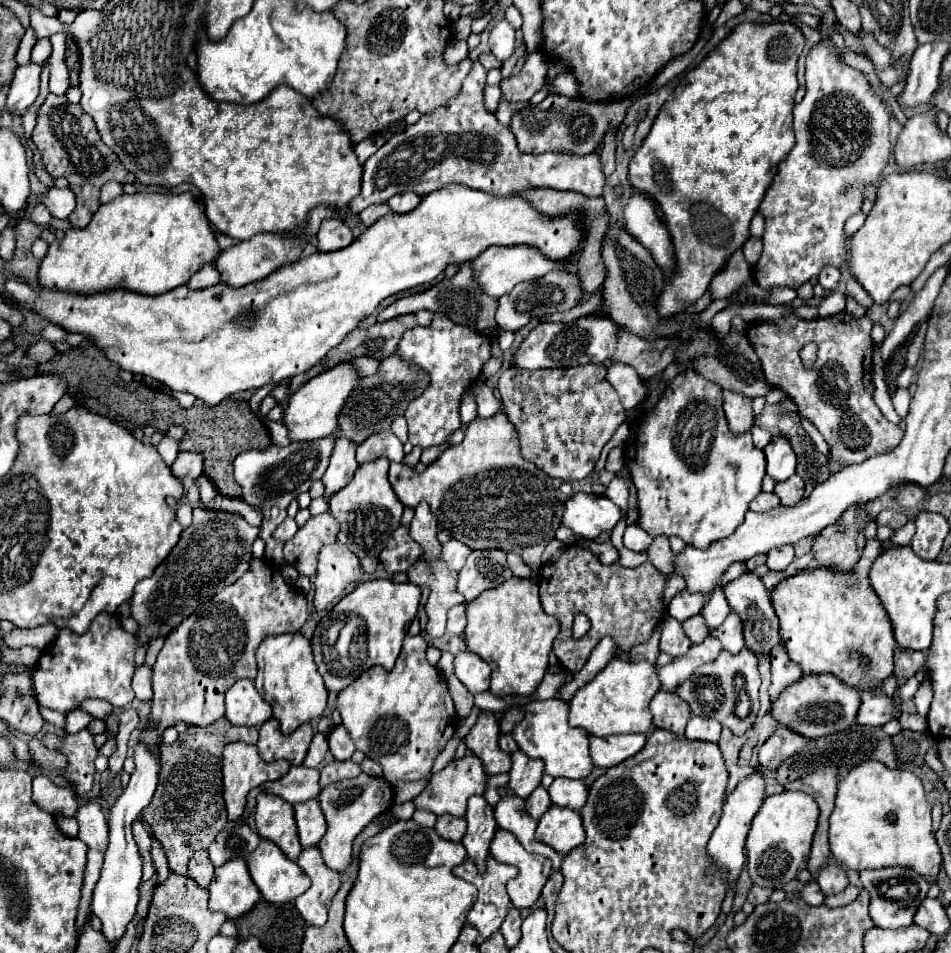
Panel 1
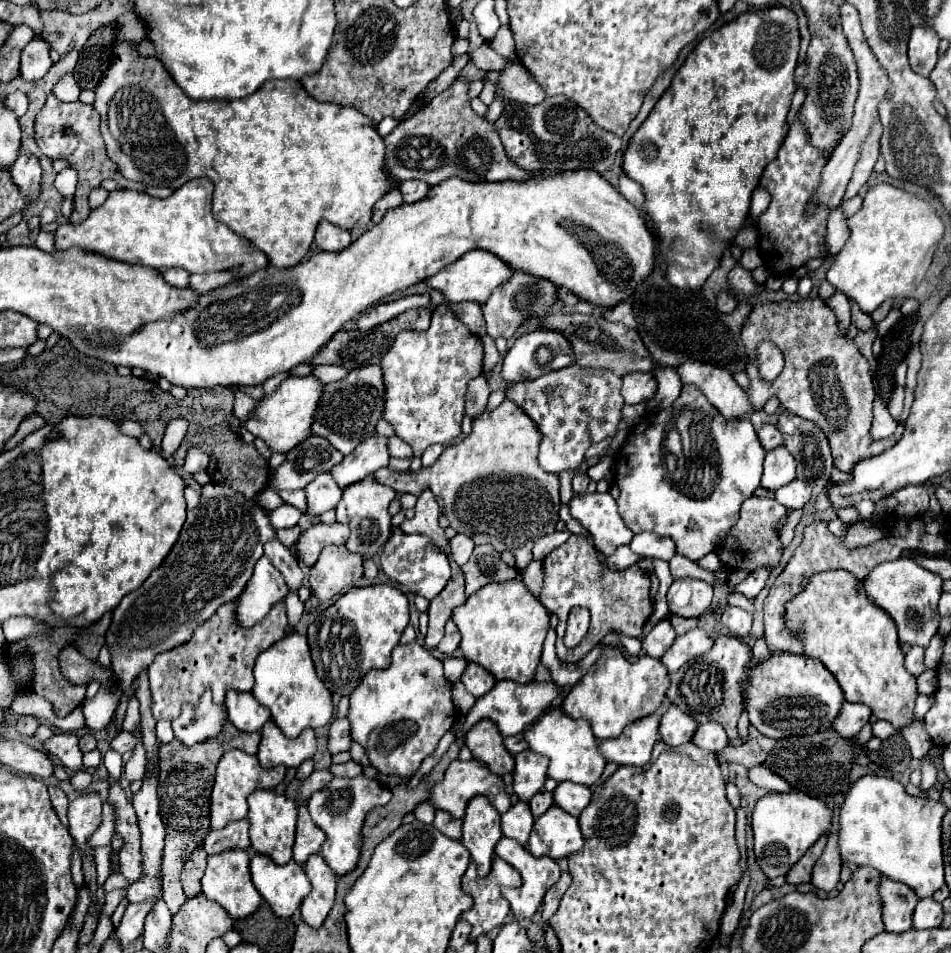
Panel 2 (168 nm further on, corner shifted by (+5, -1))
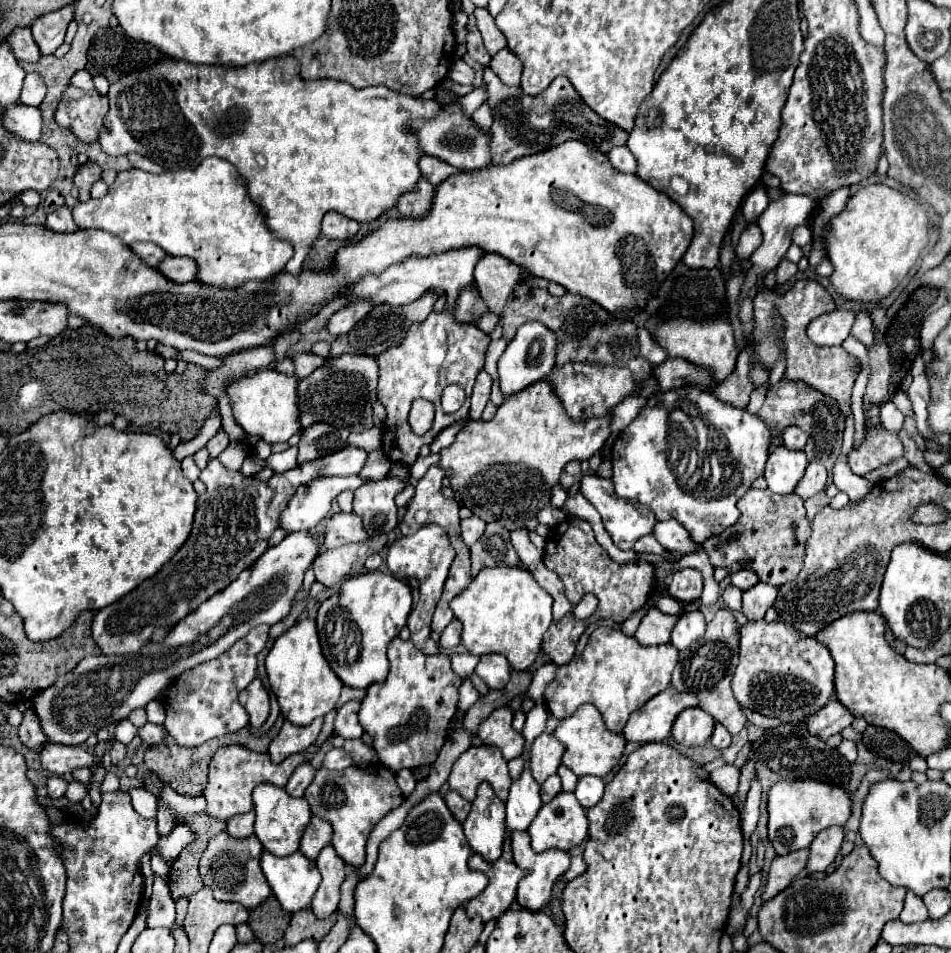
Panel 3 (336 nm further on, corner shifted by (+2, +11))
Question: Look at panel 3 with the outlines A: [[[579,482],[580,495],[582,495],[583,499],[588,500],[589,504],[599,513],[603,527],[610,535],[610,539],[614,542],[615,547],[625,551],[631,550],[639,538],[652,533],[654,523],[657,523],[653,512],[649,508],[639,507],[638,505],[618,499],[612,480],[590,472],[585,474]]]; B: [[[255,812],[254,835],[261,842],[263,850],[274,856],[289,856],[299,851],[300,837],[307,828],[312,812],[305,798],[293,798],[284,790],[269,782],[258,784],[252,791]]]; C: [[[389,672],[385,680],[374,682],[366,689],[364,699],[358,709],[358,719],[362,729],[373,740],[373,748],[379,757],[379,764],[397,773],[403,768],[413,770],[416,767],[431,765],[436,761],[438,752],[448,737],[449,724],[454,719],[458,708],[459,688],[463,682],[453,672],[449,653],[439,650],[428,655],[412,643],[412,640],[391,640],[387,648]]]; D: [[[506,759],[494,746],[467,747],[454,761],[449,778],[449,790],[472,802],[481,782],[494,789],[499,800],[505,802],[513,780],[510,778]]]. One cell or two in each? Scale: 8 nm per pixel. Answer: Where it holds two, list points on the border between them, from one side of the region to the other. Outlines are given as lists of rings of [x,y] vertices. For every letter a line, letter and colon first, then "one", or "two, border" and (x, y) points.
A: one
B: one
C: one
D: one

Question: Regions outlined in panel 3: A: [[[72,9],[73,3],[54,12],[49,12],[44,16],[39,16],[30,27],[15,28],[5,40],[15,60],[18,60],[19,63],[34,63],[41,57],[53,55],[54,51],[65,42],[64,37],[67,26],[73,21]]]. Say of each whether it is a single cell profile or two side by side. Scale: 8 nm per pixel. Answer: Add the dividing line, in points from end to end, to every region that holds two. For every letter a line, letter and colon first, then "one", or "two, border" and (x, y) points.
A: two, border (30, 27), (31, 37), (41, 56)

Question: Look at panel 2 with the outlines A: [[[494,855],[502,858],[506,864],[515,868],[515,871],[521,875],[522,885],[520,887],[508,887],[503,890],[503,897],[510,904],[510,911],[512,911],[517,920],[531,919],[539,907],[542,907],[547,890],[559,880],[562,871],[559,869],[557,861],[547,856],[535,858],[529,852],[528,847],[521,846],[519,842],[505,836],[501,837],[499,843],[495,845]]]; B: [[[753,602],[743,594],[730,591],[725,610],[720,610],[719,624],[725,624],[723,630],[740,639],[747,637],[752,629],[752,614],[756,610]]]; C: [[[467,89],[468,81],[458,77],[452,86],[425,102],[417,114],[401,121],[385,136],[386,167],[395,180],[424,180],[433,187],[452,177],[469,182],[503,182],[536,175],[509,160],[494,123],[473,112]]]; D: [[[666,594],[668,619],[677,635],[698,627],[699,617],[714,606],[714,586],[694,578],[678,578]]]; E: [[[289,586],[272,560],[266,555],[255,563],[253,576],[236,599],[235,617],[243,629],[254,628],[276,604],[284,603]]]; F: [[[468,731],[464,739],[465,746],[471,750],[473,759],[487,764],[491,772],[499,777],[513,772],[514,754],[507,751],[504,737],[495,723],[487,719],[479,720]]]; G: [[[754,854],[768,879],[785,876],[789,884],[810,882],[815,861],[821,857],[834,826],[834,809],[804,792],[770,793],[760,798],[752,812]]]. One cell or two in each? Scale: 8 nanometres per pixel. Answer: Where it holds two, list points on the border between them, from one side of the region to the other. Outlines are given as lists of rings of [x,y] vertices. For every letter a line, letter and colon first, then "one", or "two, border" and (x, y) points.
A: one
B: two, border (726, 604), (740, 607), (752, 613)
C: one
D: two, border (670, 615), (675, 614), (684, 618), (697, 619)
E: one
F: one
G: two, border (827, 835), (823, 834), (790, 868), (785, 876)

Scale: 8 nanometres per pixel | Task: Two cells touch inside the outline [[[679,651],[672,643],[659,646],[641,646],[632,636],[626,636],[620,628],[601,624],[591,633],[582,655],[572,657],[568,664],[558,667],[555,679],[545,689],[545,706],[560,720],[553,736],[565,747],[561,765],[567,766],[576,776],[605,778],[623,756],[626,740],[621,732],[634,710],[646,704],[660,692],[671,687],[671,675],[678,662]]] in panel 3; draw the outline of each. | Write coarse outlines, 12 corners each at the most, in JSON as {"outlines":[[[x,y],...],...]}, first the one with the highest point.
{"outlines":[[[601,624],[545,706],[594,704],[611,732],[671,687],[679,651]],[[594,704],[560,720],[561,765],[604,779],[627,744]]]}

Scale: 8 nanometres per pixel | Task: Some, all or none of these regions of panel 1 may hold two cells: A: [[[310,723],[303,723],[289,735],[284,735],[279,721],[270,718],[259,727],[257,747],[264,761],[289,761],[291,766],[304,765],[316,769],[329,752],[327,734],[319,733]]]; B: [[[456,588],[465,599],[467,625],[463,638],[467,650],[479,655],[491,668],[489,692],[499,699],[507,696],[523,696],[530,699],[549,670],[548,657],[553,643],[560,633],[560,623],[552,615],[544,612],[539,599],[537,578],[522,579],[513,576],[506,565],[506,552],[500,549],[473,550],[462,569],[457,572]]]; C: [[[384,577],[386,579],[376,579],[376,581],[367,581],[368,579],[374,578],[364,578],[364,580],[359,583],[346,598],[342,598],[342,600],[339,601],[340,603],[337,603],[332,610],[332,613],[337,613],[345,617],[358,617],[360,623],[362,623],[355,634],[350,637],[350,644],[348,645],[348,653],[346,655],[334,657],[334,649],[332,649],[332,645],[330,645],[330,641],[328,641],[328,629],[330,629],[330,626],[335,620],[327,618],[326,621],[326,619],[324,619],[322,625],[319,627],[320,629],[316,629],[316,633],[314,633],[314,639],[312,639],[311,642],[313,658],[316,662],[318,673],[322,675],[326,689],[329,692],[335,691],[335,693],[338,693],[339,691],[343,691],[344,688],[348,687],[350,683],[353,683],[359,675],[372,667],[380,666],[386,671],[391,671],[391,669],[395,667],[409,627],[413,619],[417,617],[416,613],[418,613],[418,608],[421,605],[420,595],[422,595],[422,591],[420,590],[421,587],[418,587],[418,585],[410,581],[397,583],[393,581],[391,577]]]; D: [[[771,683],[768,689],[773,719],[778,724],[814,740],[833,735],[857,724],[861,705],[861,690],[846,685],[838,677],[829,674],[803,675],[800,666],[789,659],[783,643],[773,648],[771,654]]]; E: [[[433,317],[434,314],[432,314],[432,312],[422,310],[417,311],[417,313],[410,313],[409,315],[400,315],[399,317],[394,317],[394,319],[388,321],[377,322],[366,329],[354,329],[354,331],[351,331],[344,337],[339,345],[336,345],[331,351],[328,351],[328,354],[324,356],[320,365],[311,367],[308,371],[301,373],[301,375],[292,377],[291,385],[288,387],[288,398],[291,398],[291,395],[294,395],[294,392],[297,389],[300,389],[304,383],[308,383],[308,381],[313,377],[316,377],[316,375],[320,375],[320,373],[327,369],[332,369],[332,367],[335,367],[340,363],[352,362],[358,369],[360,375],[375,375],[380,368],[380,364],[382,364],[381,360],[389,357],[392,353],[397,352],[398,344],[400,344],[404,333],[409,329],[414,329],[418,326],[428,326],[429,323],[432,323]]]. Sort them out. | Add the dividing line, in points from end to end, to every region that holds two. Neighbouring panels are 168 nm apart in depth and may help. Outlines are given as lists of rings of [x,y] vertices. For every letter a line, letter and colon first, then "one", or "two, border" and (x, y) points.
A: two, border (316, 731), (311, 736), (302, 761), (303, 763)
B: two, border (512, 575), (498, 586), (482, 591), (467, 603)
C: one
D: two, border (803, 675), (786, 687), (771, 704)
E: two, border (380, 360), (363, 355), (351, 361)

